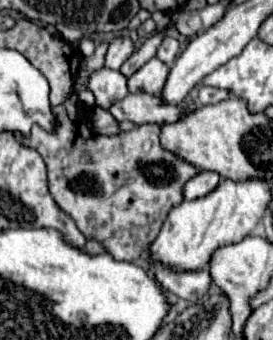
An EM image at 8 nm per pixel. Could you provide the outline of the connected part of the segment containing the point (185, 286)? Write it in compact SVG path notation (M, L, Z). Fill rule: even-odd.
M154 262L152 274L166 290L170 290L172 294L176 294L178 298L182 298L186 302L200 300L212 284L212 276L210 276L208 268L198 270L198 272L174 272L174 270Z

